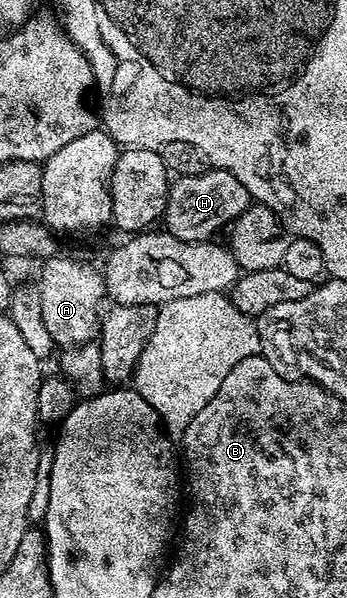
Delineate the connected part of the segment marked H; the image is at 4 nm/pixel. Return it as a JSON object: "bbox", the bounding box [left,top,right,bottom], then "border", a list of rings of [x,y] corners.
{"bbox":[164,169,252,243],"border":[[[209,169],[203,175],[182,175],[175,178],[170,185],[166,198],[164,216],[165,230],[172,235],[185,237],[190,243],[210,241],[218,230],[229,228],[235,219],[240,217],[252,205],[248,189],[232,177],[232,173],[221,169]]]}

